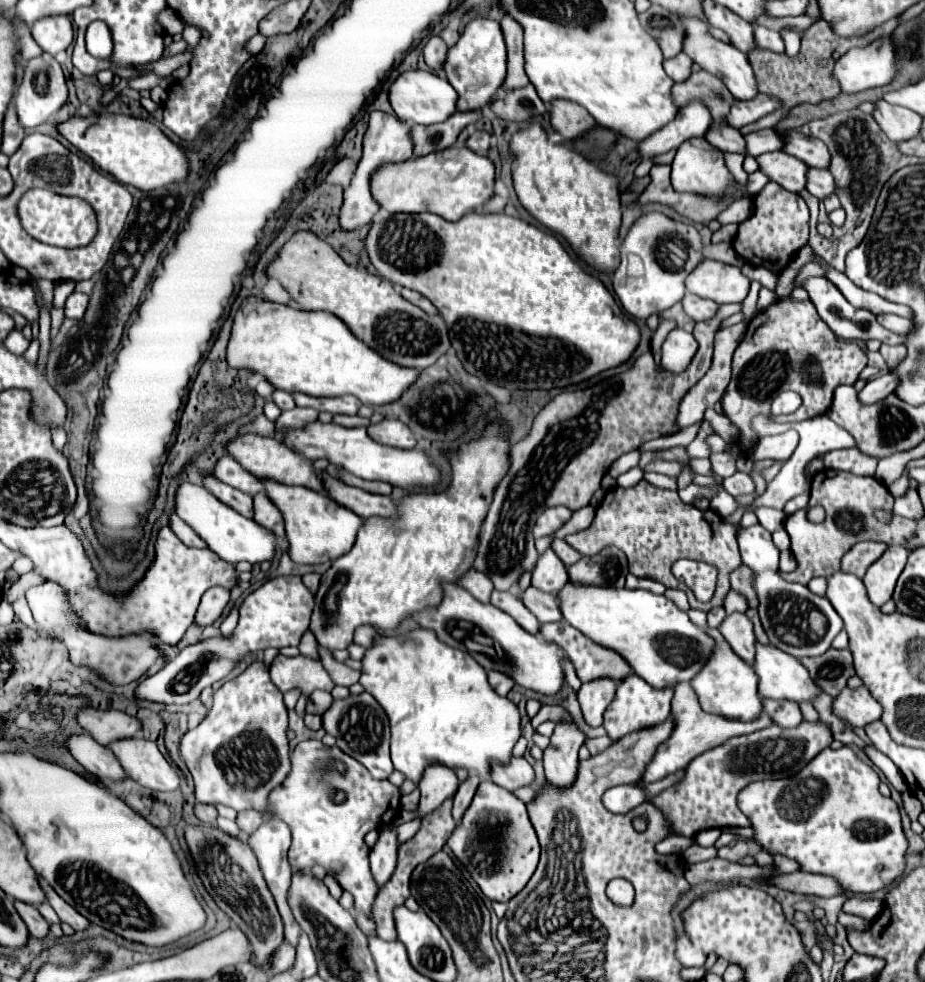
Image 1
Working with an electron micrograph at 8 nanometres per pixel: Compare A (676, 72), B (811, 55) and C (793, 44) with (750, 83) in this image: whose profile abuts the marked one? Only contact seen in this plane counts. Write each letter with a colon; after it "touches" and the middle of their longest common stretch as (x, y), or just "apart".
A: touches (688, 56)
B: touches (755, 72)
C: apart

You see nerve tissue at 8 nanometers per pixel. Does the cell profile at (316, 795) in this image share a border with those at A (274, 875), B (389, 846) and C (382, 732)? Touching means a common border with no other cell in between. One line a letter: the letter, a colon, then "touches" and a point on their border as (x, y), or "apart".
A: touches (291, 838)
B: touches (370, 869)
C: touches (360, 763)

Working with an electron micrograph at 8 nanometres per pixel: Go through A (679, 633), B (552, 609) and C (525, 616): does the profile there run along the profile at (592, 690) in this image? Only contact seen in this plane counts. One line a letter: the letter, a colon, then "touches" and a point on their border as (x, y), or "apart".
A: apart
B: apart
C: apart

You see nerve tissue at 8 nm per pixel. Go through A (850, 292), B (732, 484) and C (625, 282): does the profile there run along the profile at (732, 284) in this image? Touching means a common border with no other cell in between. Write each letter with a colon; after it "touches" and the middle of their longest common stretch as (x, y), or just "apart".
A: apart
B: apart
C: touches (692, 272)

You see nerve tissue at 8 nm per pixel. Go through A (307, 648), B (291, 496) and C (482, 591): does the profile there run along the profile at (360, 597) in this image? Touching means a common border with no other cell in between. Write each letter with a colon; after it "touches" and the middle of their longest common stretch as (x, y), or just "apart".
A: touches (313, 637)
B: touches (352, 544)
C: touches (464, 574)

